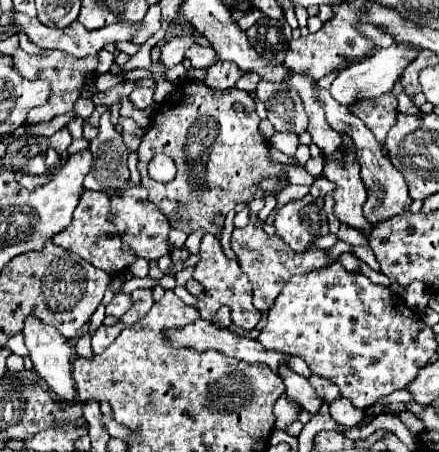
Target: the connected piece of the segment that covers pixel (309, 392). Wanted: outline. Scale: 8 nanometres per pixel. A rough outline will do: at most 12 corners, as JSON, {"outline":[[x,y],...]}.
{"outline":[[288,367],[282,379],[290,401],[316,413],[324,403],[308,379]]}

